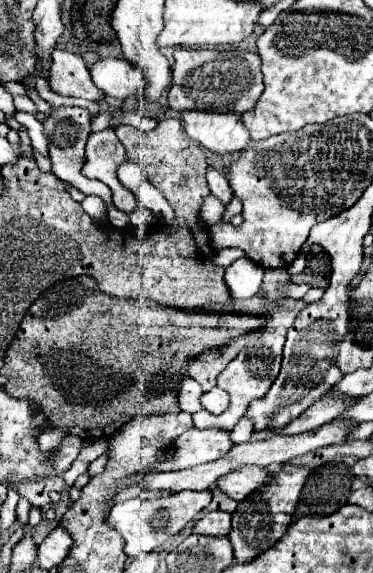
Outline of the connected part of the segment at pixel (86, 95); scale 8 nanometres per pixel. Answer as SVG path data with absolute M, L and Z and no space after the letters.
M65 49L53 51L53 67L51 67L49 85L59 95L83 97L83 99L91 99L91 101L103 99L101 91L91 81L85 59L75 53L69 53Z

